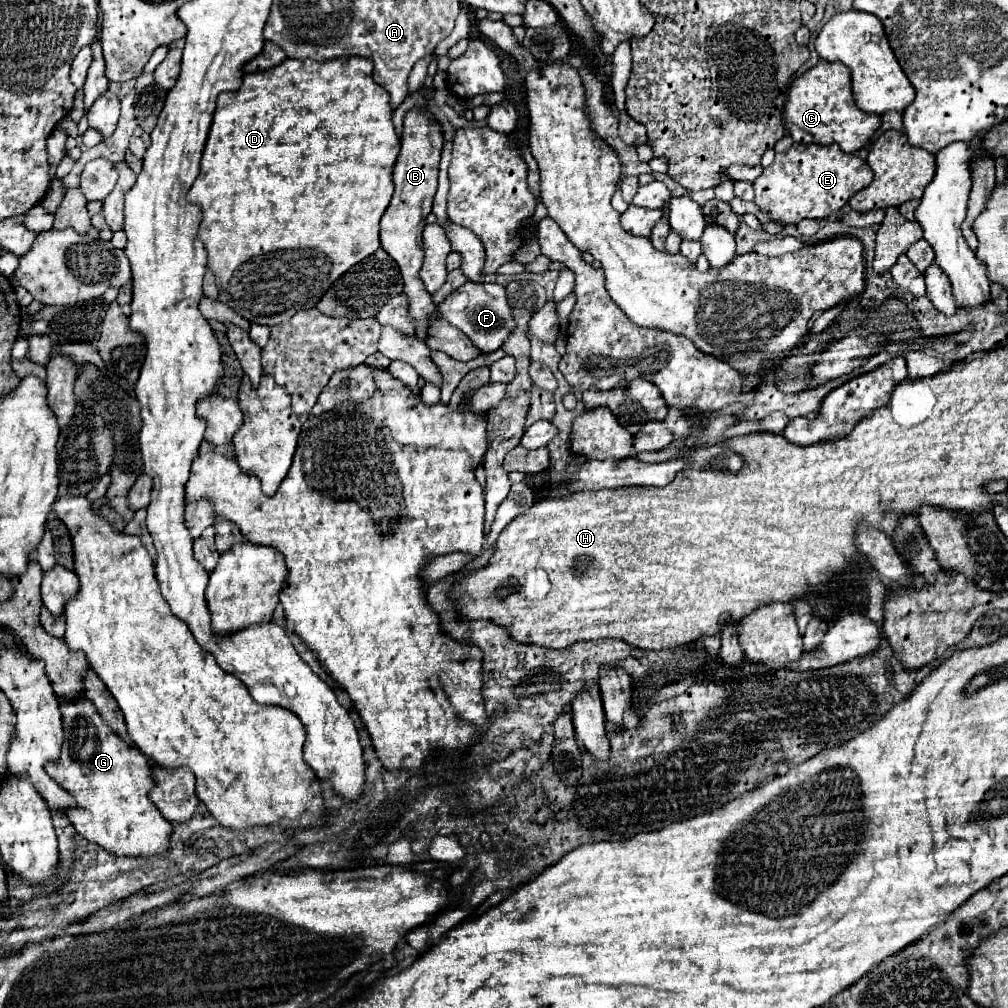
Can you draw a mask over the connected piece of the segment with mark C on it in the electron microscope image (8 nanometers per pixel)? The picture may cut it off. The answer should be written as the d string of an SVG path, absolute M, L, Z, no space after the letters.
M821 60L817 66L797 76L789 88L789 98L785 104L785 126L791 138L799 144L839 144L843 152L853 154L863 148L875 130L881 126L881 116L865 114L857 108L853 98L851 70L841 62Z

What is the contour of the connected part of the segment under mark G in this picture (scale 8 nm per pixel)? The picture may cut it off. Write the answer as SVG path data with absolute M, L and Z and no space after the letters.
M87 698L77 702L61 700L61 712L65 742L59 760L51 760L45 770L77 800L77 808L67 810L67 818L77 834L113 856L167 856L173 824L161 816L149 798L155 780L147 756L121 742L119 736L103 724Z

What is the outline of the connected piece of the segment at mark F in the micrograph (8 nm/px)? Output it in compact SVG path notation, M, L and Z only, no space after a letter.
M465 282L461 288L451 292L443 302L439 302L437 310L439 310L441 318L445 318L451 326L455 326L463 334L467 334L473 344L479 344L481 352L493 352L493 350L501 348L501 344L507 340L507 336L515 328L511 310L509 310L509 322L507 322L507 296L505 296L505 288L501 284Z

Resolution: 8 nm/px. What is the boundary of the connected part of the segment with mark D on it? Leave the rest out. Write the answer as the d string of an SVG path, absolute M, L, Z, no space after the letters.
M285 58L279 66L245 74L243 84L235 92L221 92L217 98L217 110L213 116L213 124L209 130L209 138L201 158L201 172L187 192L187 200L197 204L203 210L203 220L199 224L197 238L203 242L207 250L207 268L213 270L215 282L219 288L219 302L227 304L239 316L247 318L251 324L275 326L289 320L299 310L313 308L323 292L353 264L371 256L379 244L379 220L387 210L393 196L393 166L397 162L397 154L401 150L399 136L395 134L391 116L393 110L389 106L389 94L371 80L373 64L367 58L335 58L329 62L315 60L291 60Z

